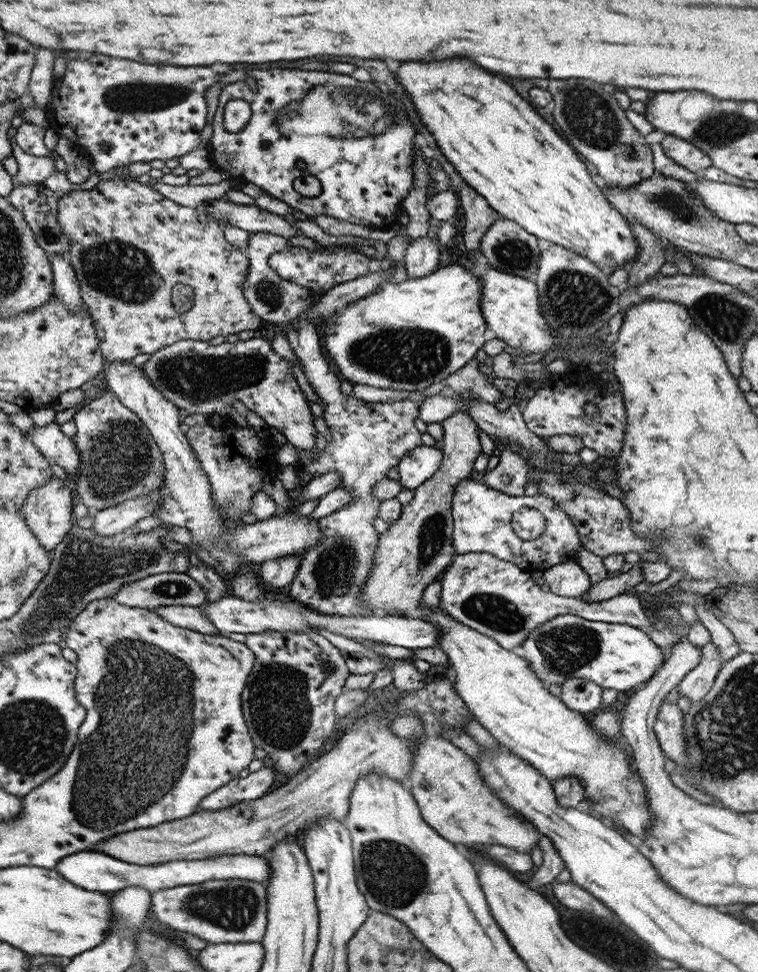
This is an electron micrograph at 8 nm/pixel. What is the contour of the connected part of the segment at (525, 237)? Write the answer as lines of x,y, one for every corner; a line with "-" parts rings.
504,217
492,222
481,237
479,251
495,270
533,280
540,257
540,251
537,249
537,237
525,232
517,223

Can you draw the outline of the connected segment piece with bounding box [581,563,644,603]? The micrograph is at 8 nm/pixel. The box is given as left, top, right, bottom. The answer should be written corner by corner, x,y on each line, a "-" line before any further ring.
634,563
628,571
621,573
617,577
607,577
605,580
590,584
585,592
586,596
581,600
590,603
599,602
626,592
629,586
635,586
635,584
639,584
643,580
644,576
640,568
642,568
641,564

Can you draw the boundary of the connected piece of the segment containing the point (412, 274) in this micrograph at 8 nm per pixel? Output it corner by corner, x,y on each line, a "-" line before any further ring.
425,235
414,238
413,242
406,246
404,252
404,268
407,279
417,280
422,276
429,276
437,269
439,262
439,250
437,243

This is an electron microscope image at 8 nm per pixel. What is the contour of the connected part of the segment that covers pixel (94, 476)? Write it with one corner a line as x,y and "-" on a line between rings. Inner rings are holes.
103,390
93,398
87,399
73,416
72,422
75,426
75,434
71,439
79,455
78,467
71,477
75,501
81,502
86,508
99,511
121,504
130,498
147,494
160,486
164,476
164,464
160,450
141,420
128,408
125,408
113,393

